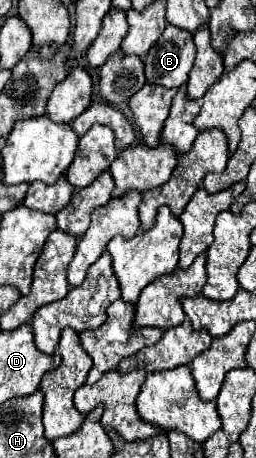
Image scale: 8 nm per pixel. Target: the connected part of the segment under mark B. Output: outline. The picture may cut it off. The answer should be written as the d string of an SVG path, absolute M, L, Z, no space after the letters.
M167 26L145 56L145 78L149 84L179 88L185 84L195 60L195 44L187 32Z

